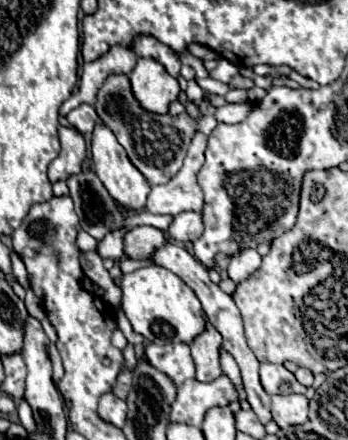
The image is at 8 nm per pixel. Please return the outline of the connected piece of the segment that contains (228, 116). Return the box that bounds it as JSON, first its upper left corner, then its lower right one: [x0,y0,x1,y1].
[215,103,251,123]

